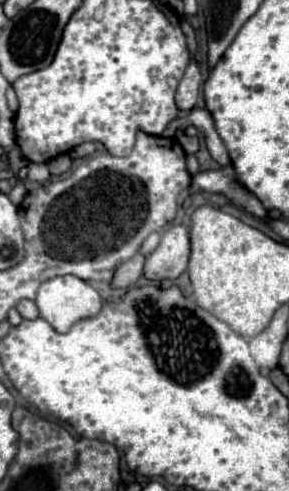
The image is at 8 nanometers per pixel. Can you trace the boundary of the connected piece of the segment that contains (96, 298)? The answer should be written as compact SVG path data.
M67 274L45 280L37 290L35 304L43 320L57 332L67 332L75 320L99 314L101 296L85 280Z

